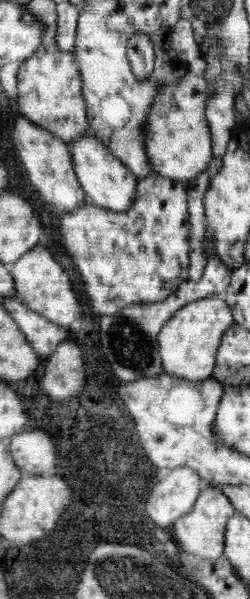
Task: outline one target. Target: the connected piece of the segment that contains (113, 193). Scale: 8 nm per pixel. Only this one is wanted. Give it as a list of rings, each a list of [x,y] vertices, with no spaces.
[[[87,131],[87,134],[74,139],[69,143],[69,148],[75,178],[85,192],[88,203],[119,213],[127,211],[135,203],[139,179],[93,132]]]

